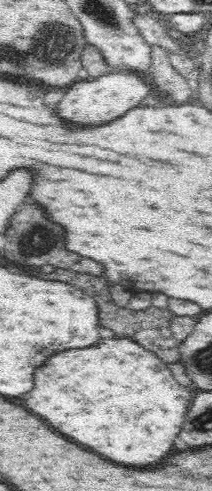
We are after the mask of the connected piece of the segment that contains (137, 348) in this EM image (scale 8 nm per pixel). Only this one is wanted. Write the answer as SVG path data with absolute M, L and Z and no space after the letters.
M126 336L100 339L90 347L62 349L48 355L46 361L32 373L32 389L24 397L24 405L42 415L60 433L74 441L106 455L124 465L156 463L162 451L168 451L174 433L181 429L182 420L193 396L192 389L176 380L166 364L156 354Z

